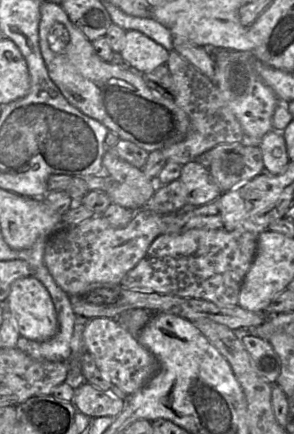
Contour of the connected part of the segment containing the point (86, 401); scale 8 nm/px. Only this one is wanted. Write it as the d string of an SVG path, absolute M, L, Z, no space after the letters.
M84 381L76 388L73 404L83 414L95 418L116 418L125 407L126 400L105 393Z

